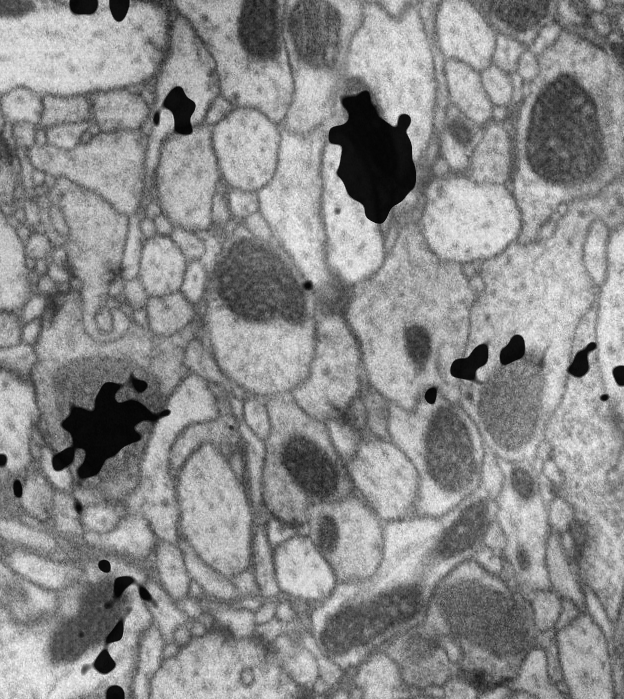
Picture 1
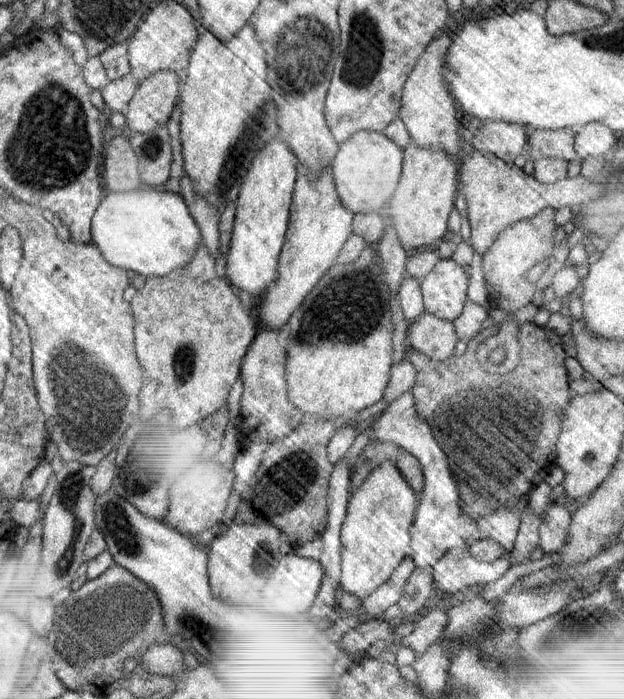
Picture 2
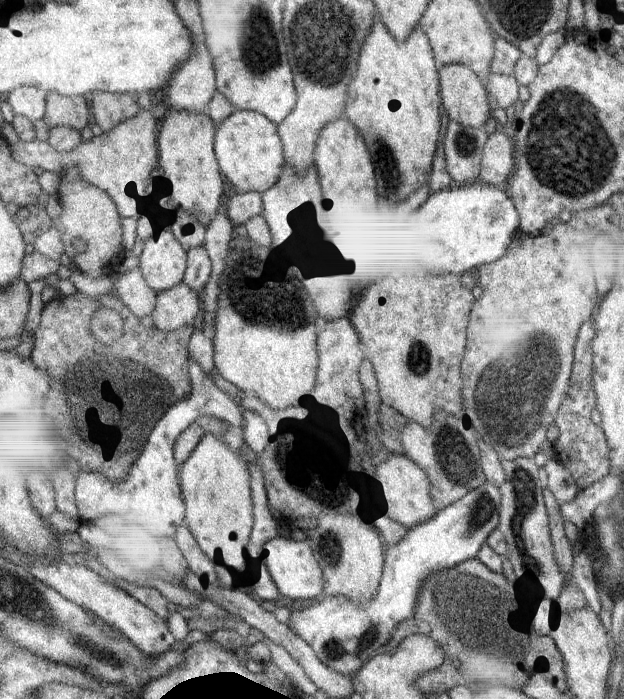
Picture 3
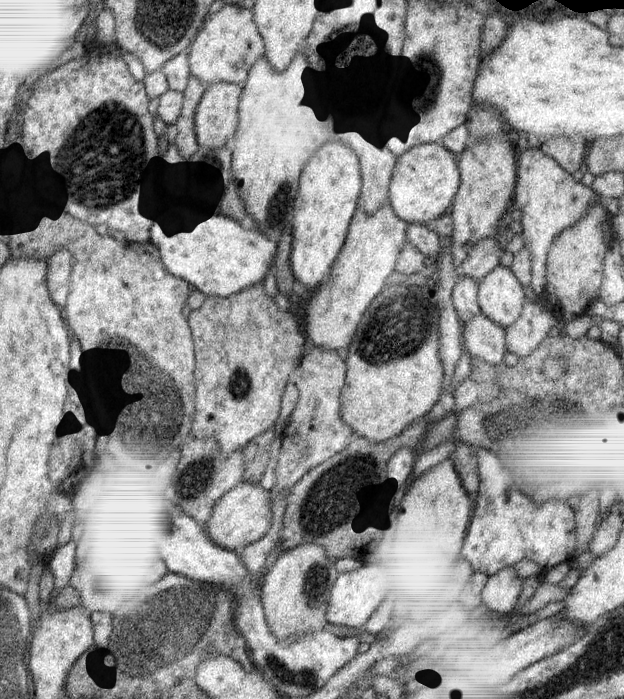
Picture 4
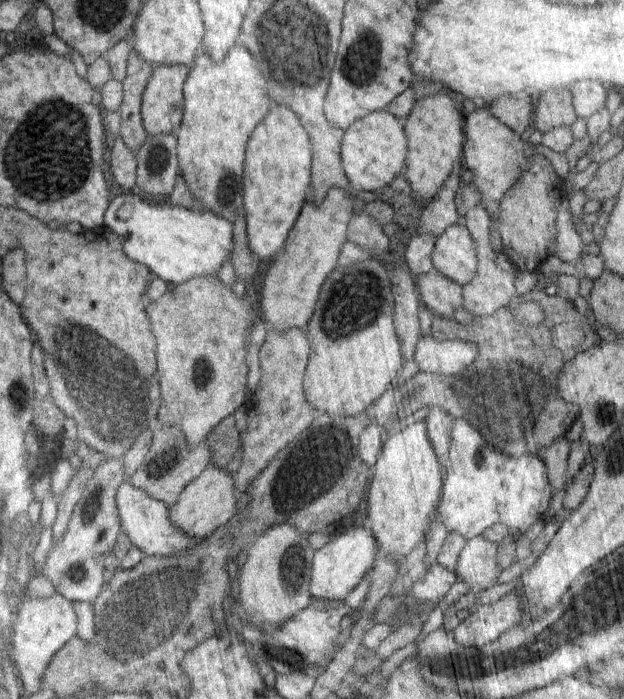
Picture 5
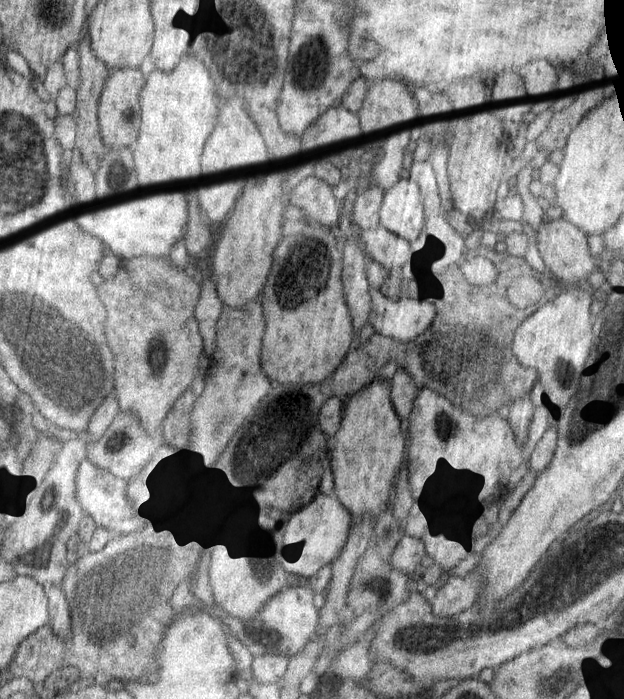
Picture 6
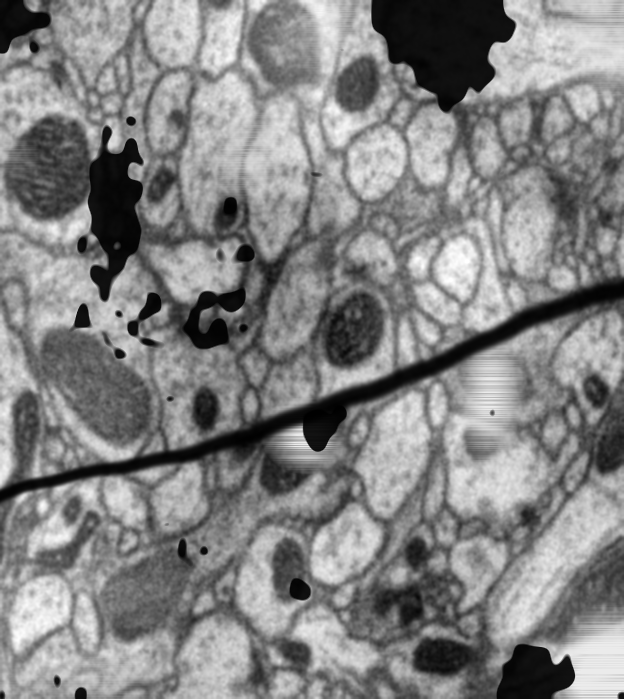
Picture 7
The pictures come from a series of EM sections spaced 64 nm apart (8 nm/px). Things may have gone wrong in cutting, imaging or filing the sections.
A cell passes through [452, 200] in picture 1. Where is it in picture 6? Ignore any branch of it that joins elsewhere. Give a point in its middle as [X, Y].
[130, 222]

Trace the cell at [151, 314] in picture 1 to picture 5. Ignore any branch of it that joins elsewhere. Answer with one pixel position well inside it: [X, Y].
[442, 297]

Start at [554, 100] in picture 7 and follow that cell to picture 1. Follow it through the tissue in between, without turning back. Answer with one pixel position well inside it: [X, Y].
[58, 111]

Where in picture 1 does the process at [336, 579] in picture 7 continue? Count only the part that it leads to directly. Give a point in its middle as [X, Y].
[303, 571]

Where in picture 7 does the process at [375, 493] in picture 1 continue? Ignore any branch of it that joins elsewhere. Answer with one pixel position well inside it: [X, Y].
[177, 503]

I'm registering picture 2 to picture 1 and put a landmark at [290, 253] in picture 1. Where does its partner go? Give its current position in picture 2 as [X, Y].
[318, 272]

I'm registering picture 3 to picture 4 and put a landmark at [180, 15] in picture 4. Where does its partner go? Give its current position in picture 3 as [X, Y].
[504, 1]

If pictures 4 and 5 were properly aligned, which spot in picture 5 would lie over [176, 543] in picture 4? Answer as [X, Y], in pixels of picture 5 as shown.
[151, 528]

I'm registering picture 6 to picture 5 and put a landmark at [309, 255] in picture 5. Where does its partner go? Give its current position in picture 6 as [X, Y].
[259, 220]

